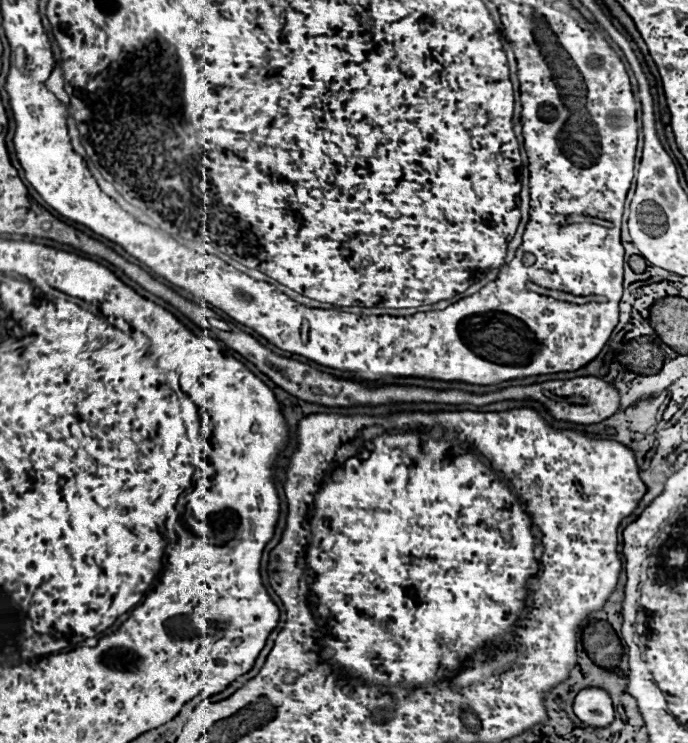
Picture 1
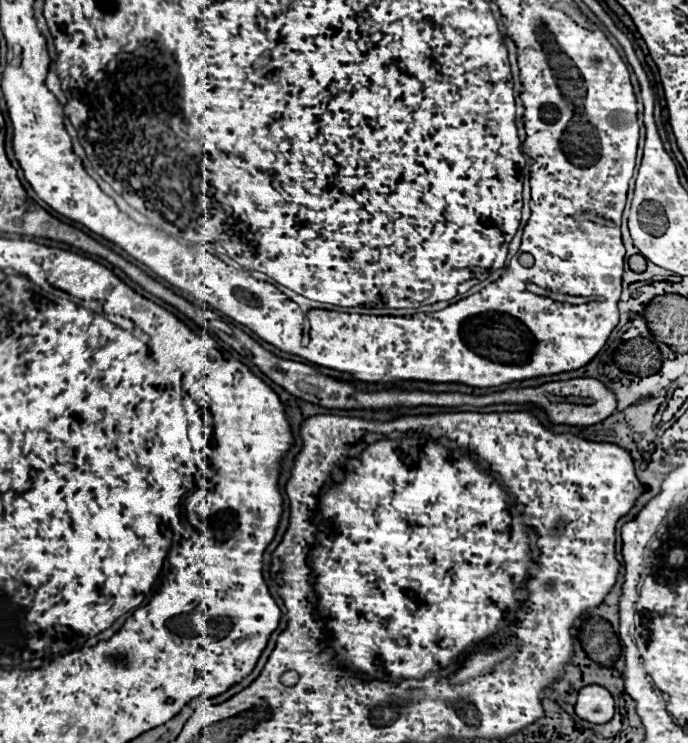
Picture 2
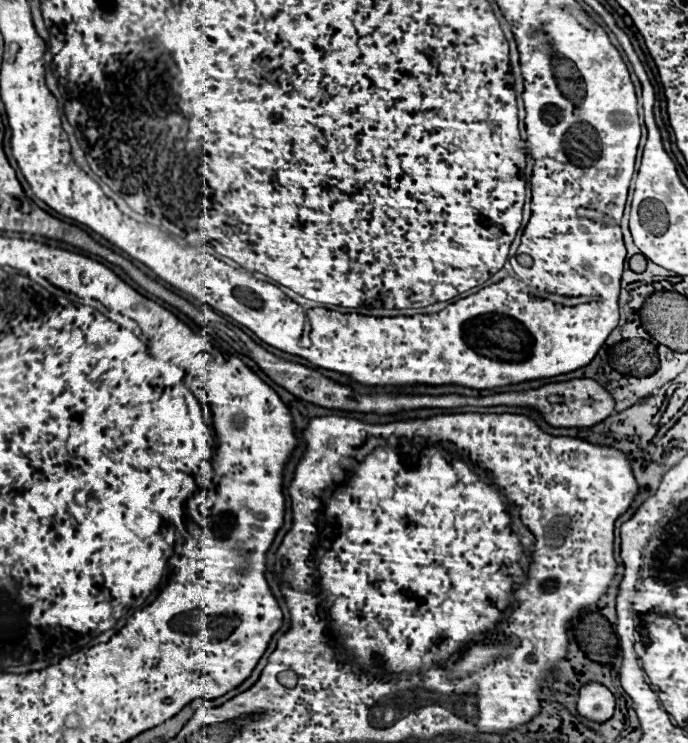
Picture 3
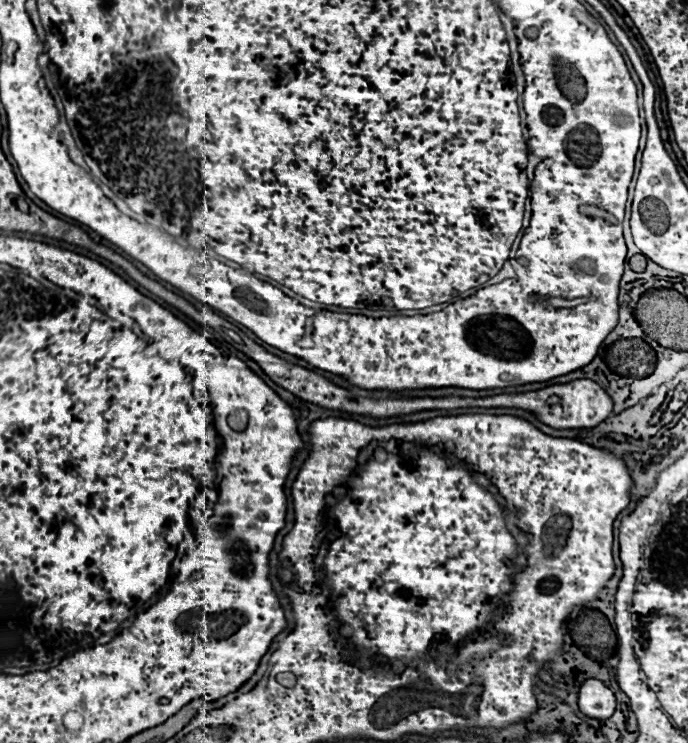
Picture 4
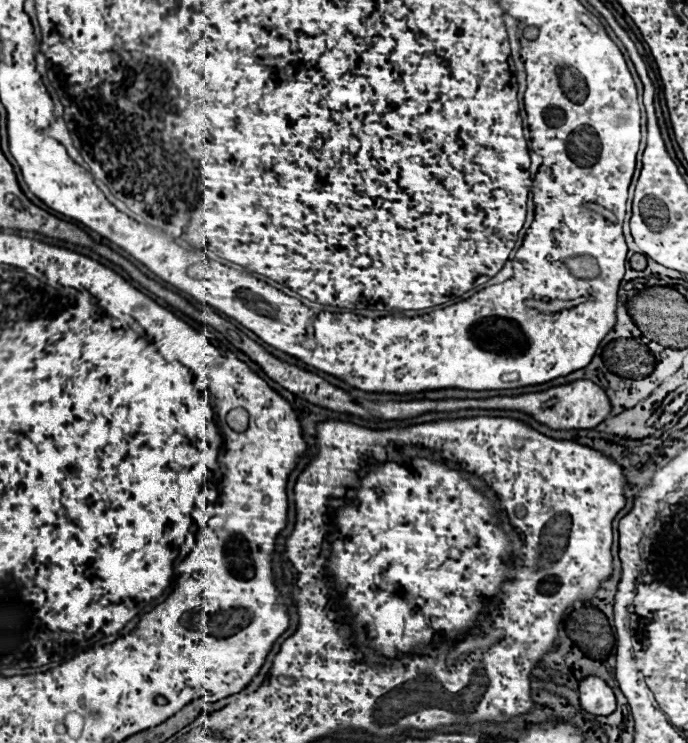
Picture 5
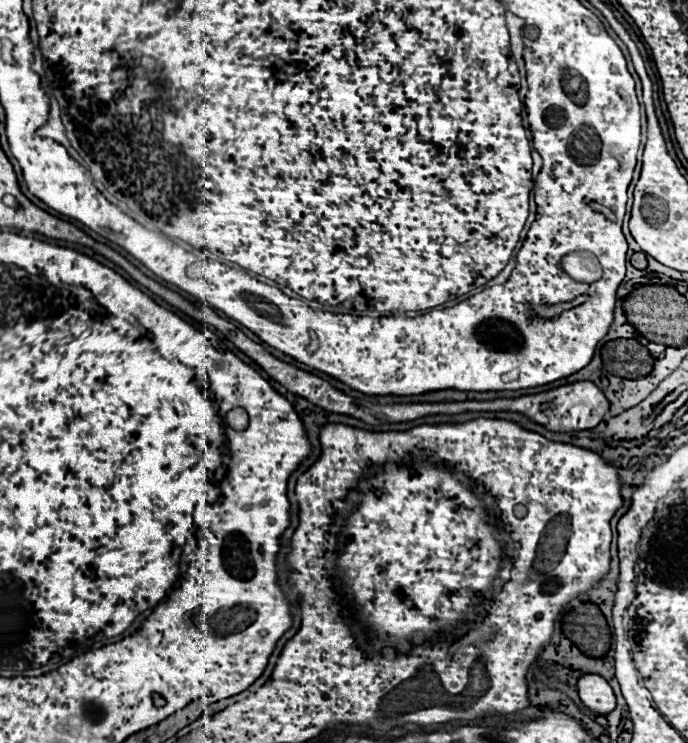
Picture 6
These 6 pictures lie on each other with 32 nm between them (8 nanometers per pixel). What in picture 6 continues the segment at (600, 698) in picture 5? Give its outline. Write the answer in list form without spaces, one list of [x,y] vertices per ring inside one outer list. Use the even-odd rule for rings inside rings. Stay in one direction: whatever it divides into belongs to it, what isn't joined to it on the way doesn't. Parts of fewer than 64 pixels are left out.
[[[598,674],[580,676],[578,692],[584,706],[598,714],[608,714],[616,708],[616,696],[614,696],[612,686]]]

